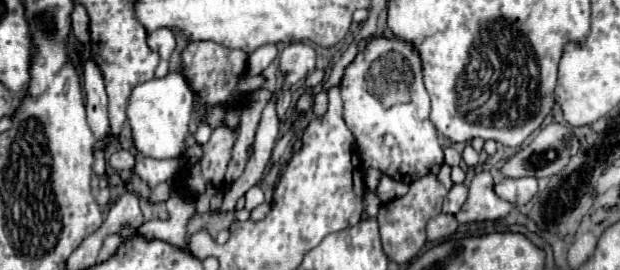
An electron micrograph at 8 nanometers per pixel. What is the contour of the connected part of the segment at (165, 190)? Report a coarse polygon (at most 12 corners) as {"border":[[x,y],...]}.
{"border":[[167,183],[151,189],[149,201],[163,203],[171,195]]}

